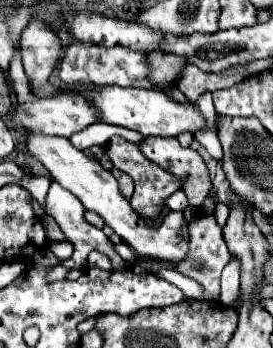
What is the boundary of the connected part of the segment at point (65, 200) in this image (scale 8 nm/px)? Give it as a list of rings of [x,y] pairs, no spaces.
[[[52,182],[52,186],[50,186],[50,192],[48,192],[48,196],[46,196],[46,204],[44,204],[44,210],[46,210],[46,214],[50,214],[56,222],[58,222],[58,226],[62,228],[62,232],[64,232],[64,236],[66,238],[72,238],[72,244],[74,244],[74,254],[72,254],[72,258],[70,260],[66,260],[66,262],[60,262],[58,258],[36,258],[36,260],[32,260],[32,264],[34,266],[56,266],[56,264],[64,264],[64,266],[68,266],[68,268],[76,268],[76,270],[80,270],[80,268],[84,268],[86,266],[86,256],[88,256],[88,252],[92,252],[92,250],[98,250],[98,252],[102,252],[102,254],[106,254],[108,258],[110,258],[110,262],[112,262],[112,270],[124,270],[126,268],[126,260],[116,252],[116,248],[114,248],[114,242],[100,230],[100,228],[96,228],[96,226],[92,226],[92,224],[88,224],[86,220],[84,220],[84,206],[76,200],[76,196],[74,194],[70,194],[66,188],[62,188],[58,182]]]

